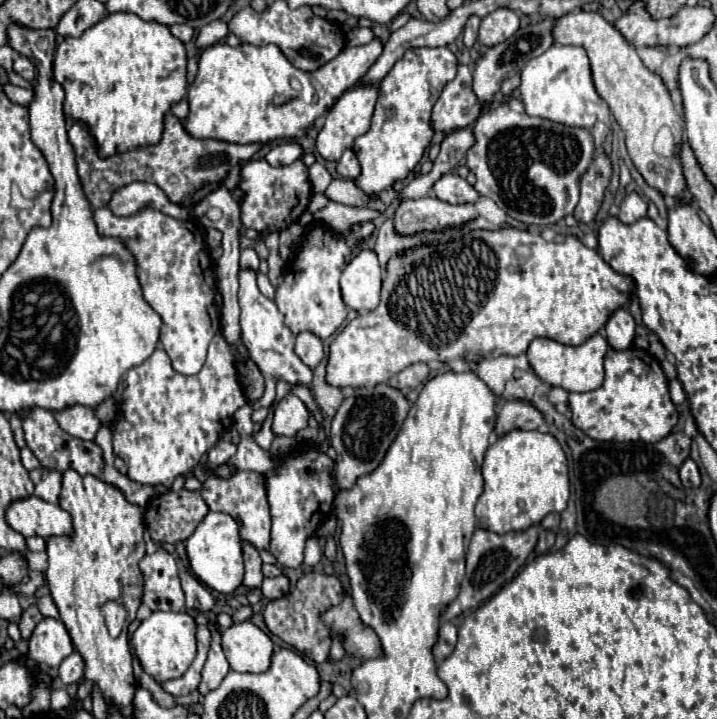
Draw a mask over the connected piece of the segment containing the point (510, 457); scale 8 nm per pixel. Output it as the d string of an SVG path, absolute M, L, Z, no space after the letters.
M511 430L485 452L483 462L485 490L475 506L477 524L495 534L527 530L551 512L563 512L569 500L567 458L551 434L537 430Z

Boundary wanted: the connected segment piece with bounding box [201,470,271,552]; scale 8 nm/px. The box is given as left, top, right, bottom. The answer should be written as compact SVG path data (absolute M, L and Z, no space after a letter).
M239 472L229 480L221 480L217 476L209 476L201 486L201 496L207 502L209 510L213 512L225 512L233 518L237 518L241 526L241 538L251 542L259 552L269 550L269 532L271 532L271 514L269 514L269 502L265 494L265 476L259 472Z

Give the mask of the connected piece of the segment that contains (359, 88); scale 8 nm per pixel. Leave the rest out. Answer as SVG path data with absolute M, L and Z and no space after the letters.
M359 82L353 88L349 88L327 112L323 128L319 130L317 136L317 150L321 152L321 156L325 160L333 160L337 162L341 158L341 154L353 146L353 140L361 134L365 134L369 130L369 122L371 122L371 114L375 108L375 102L379 98L379 84L367 84L367 82Z

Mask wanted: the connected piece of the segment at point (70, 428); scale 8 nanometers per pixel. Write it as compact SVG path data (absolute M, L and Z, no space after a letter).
M71 406L63 412L57 412L55 418L67 434L81 440L95 440L95 434L101 428L101 420L97 418L95 410L87 406Z

